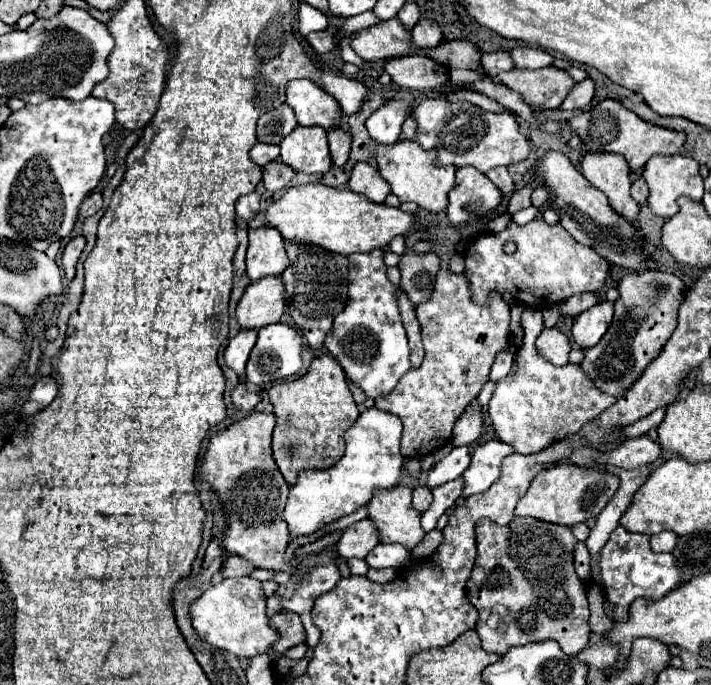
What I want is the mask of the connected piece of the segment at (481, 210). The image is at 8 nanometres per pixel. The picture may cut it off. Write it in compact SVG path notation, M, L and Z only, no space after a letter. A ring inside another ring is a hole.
M462 167L456 169L456 183L450 189L448 199L448 221L454 227L470 225L496 215L496 209L502 203L502 191L478 169Z

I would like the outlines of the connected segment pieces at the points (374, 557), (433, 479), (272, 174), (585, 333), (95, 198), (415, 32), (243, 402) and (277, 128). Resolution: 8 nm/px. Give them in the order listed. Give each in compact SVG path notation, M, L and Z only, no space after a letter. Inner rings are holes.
M378 543L366 557L366 563L374 569L384 569L384 567L402 567L410 559L408 549L404 545L384 545Z
M454 447L444 459L440 459L430 469L426 487L434 489L434 487L438 487L442 483L458 479L466 471L468 465L470 465L470 451L468 451L468 447Z
M274 159L262 167L262 181L268 191L278 191L278 189L286 187L294 179L294 175L296 175L296 171L288 165L284 165L280 159Z
M610 301L596 303L588 311L580 313L574 319L574 327L572 327L574 341L582 349L594 347L602 339L602 335L606 333L608 325L612 321L612 313L614 313L614 303L610 303Z
M94 191L92 195L88 195L88 197L82 201L82 205L80 205L80 217L82 217L82 219L84 219L84 217L90 217L90 215L94 215L100 207L102 207L102 193L100 193L100 191Z
M420 19L412 29L412 45L418 49L434 49L442 39L440 27L430 19Z
M246 383L236 385L236 389L232 391L232 403L234 403L234 407L238 411L250 413L250 411L254 411L254 407L256 407L258 401L260 401L260 397L250 387L246 387Z
M284 103L274 111L264 113L258 119L258 141L260 143L270 143L270 145L280 145L280 141L292 133L296 127L294 111Z

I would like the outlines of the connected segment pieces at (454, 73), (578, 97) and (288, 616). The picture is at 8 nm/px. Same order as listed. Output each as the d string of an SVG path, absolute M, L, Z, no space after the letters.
M451 69L449 71L450 81L454 84L465 84L468 81L476 81L482 75L478 71L470 71L470 69Z
M584 79L584 81L576 83L570 89L570 93L562 101L560 109L564 109L564 111L580 111L580 109L588 107L588 103L592 101L592 97L594 97L594 83L592 83L592 79Z
M280 611L280 613L272 615L270 617L270 627L280 633L280 639L272 645L272 651L278 653L278 655L282 655L286 649L290 649L290 647L300 645L300 643L306 641L304 627L302 627L300 617L296 613Z

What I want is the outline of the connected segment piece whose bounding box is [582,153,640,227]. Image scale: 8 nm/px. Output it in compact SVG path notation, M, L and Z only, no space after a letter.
M584 153L582 175L600 189L608 199L610 207L626 221L638 227L640 205L630 195L630 171L622 155L616 153Z

